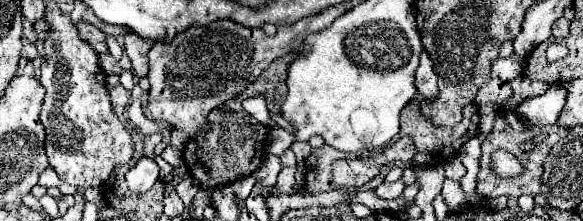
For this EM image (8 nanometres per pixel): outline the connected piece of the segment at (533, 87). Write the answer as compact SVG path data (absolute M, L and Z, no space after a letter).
M519 75L519 77L515 77L515 79L511 81L511 89L513 89L511 103L513 103L513 105L519 105L519 103L523 103L525 99L543 95L543 93L549 89L549 83L543 83L543 81L531 81L529 77Z

